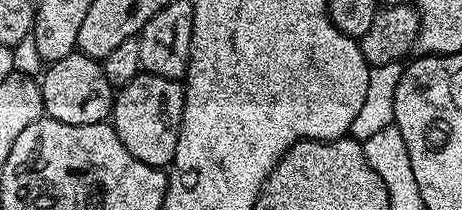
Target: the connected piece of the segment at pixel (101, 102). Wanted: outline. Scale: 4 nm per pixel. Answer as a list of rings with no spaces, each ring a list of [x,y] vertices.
[[[80,52],[69,53],[64,59],[51,62],[40,79],[42,108],[45,116],[72,126],[88,126],[106,121],[113,114],[115,88],[108,83],[101,64]]]

